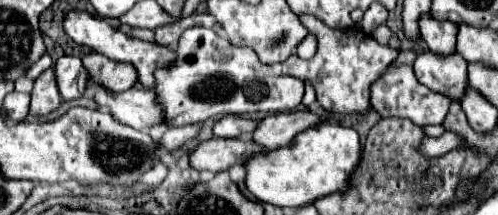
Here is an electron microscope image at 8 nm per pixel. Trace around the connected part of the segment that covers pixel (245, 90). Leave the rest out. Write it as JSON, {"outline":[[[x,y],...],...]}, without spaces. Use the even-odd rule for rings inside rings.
{"outline":[[[194,26],[182,32],[176,58],[162,68],[156,68],[154,94],[168,128],[200,124],[206,118],[248,114],[248,112],[290,112],[300,106],[304,96],[304,82],[292,76],[270,74],[258,60],[254,50],[234,46],[210,28]]]}

